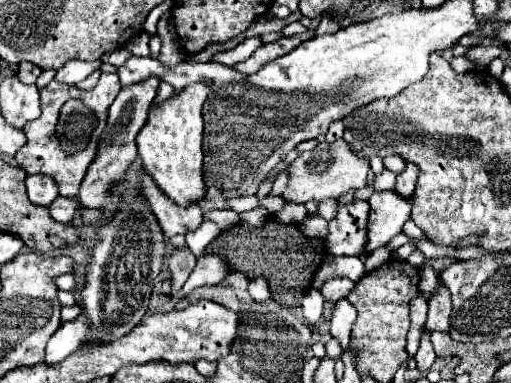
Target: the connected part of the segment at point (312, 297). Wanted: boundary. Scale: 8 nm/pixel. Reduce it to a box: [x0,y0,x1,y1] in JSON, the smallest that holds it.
[301,288,322,324]

